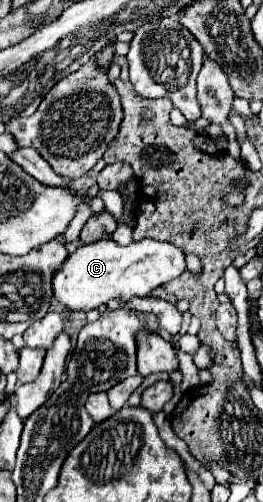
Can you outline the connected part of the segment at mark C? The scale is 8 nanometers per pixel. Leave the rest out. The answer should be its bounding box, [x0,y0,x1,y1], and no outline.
[53,238,185,312]

